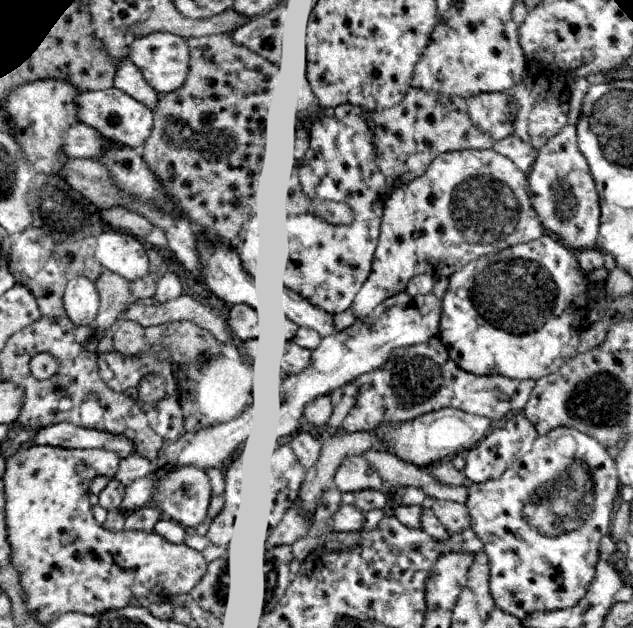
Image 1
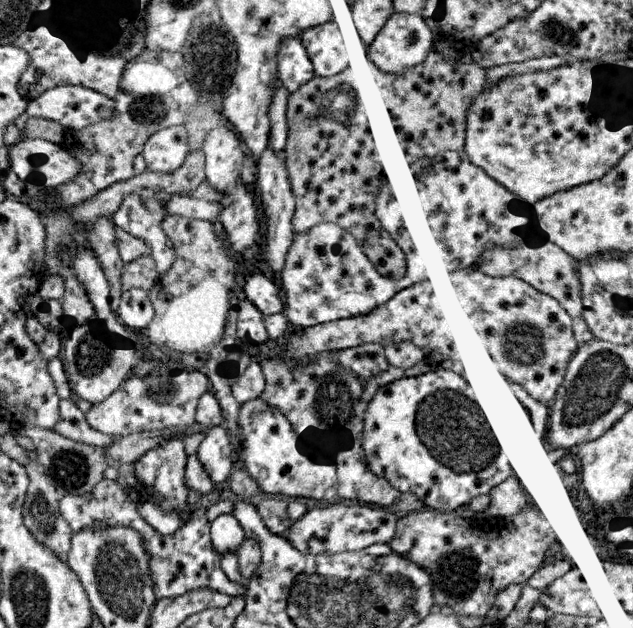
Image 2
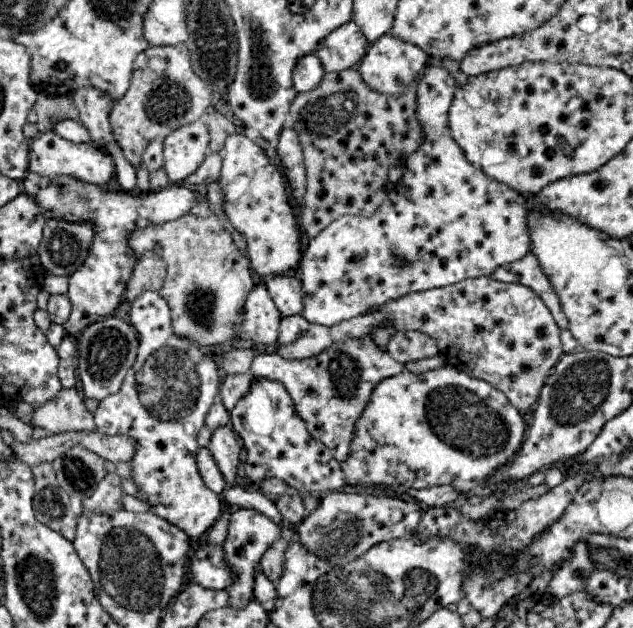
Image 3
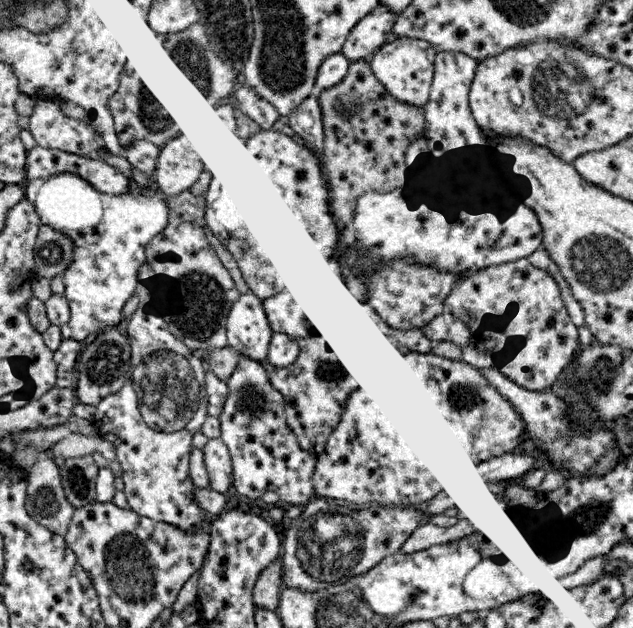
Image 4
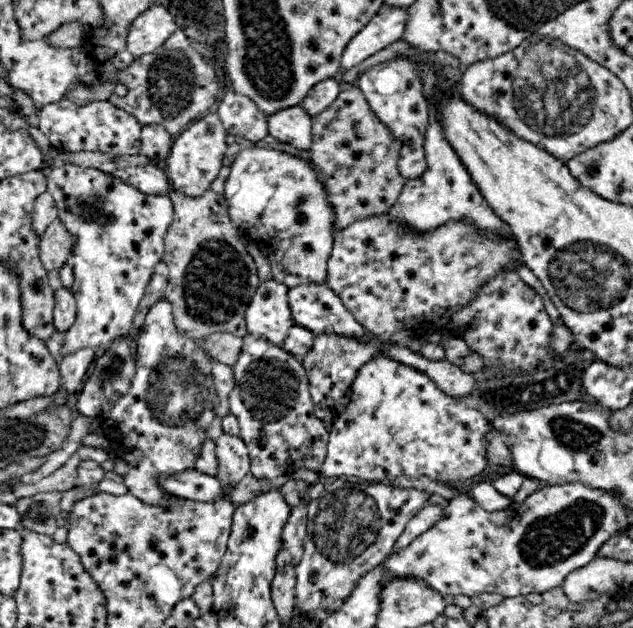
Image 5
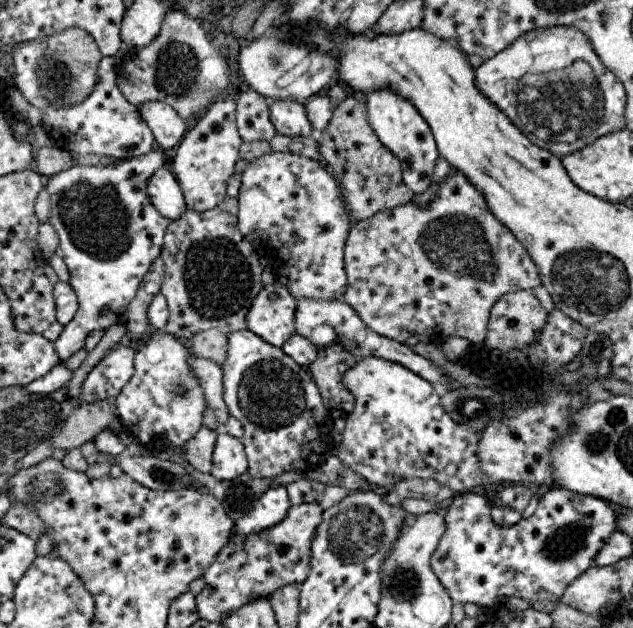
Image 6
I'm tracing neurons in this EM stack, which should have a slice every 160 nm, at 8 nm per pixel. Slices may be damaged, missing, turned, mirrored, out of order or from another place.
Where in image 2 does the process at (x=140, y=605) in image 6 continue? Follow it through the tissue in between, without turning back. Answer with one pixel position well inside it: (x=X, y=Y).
(x=114, y=568)

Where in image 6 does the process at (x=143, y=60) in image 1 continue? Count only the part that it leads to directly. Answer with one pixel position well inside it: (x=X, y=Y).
(x=401, y=130)

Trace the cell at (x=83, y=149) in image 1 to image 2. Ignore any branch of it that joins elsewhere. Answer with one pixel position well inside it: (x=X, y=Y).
(x=294, y=69)

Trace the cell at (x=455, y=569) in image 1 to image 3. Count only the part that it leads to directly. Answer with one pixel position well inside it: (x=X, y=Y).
(x=192, y=602)

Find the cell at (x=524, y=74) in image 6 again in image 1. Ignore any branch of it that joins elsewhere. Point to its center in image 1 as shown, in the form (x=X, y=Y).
(x=362, y=37)

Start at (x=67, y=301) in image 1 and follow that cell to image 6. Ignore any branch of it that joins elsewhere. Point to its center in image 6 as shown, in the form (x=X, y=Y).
(x=203, y=161)

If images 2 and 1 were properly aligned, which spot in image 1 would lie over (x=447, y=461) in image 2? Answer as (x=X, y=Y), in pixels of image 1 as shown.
(x=523, y=322)

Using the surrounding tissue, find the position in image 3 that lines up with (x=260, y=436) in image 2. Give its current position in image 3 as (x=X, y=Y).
(x=268, y=432)

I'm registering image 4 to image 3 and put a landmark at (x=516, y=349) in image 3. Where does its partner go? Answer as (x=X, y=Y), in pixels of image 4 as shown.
(x=531, y=338)

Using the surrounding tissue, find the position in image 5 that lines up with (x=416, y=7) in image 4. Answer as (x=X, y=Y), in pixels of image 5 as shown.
(x=405, y=17)

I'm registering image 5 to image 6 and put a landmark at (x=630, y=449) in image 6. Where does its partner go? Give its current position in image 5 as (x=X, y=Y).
(x=620, y=448)

